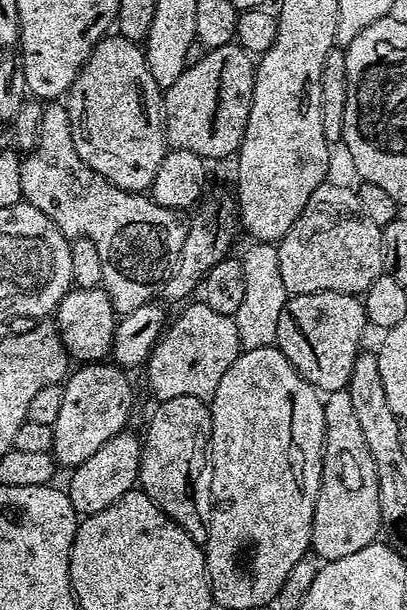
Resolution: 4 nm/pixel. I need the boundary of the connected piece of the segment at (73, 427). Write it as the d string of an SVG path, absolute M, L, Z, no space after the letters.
M81 364L66 377L59 420L52 426L51 453L58 467L72 468L83 464L83 460L90 458L102 444L107 444L111 436L126 429L125 421L133 410L133 386L129 378L130 375L116 364Z

